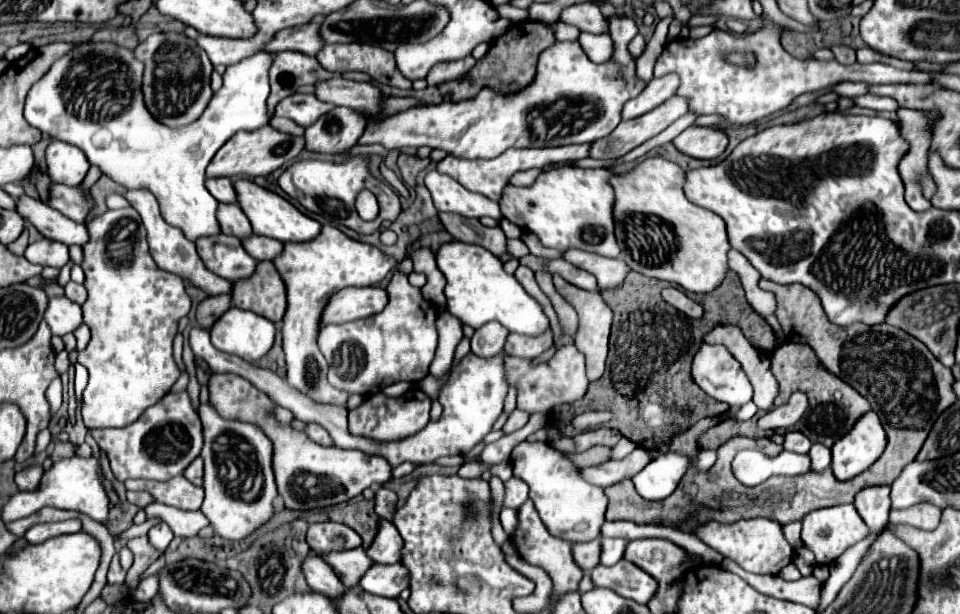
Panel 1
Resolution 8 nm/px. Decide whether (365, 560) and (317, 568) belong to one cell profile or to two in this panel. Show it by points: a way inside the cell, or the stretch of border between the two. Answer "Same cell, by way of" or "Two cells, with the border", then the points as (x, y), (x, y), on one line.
Two cells, with the border (322, 557), (331, 566), (331, 569), (334, 570), (334, 572), (338, 575), (338, 578), (342, 581), (342, 584), (344, 584), (344, 586), (347, 589)

